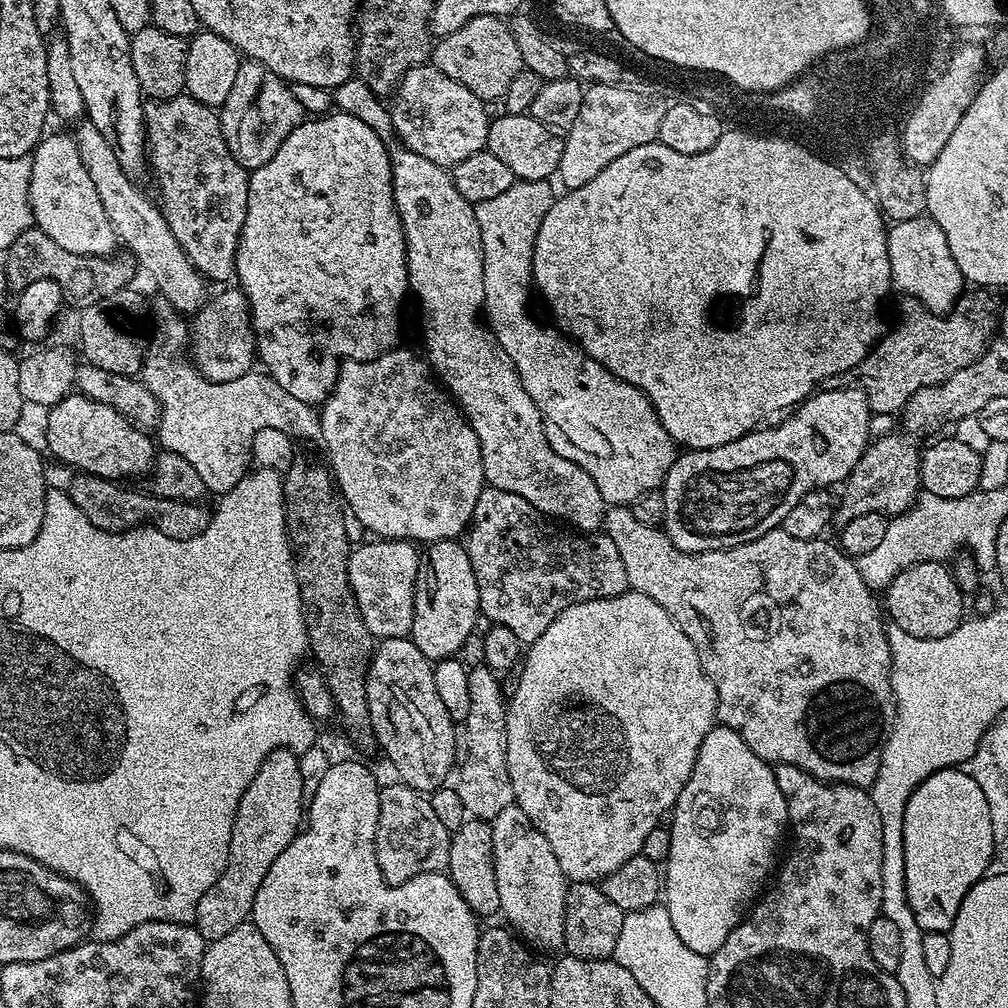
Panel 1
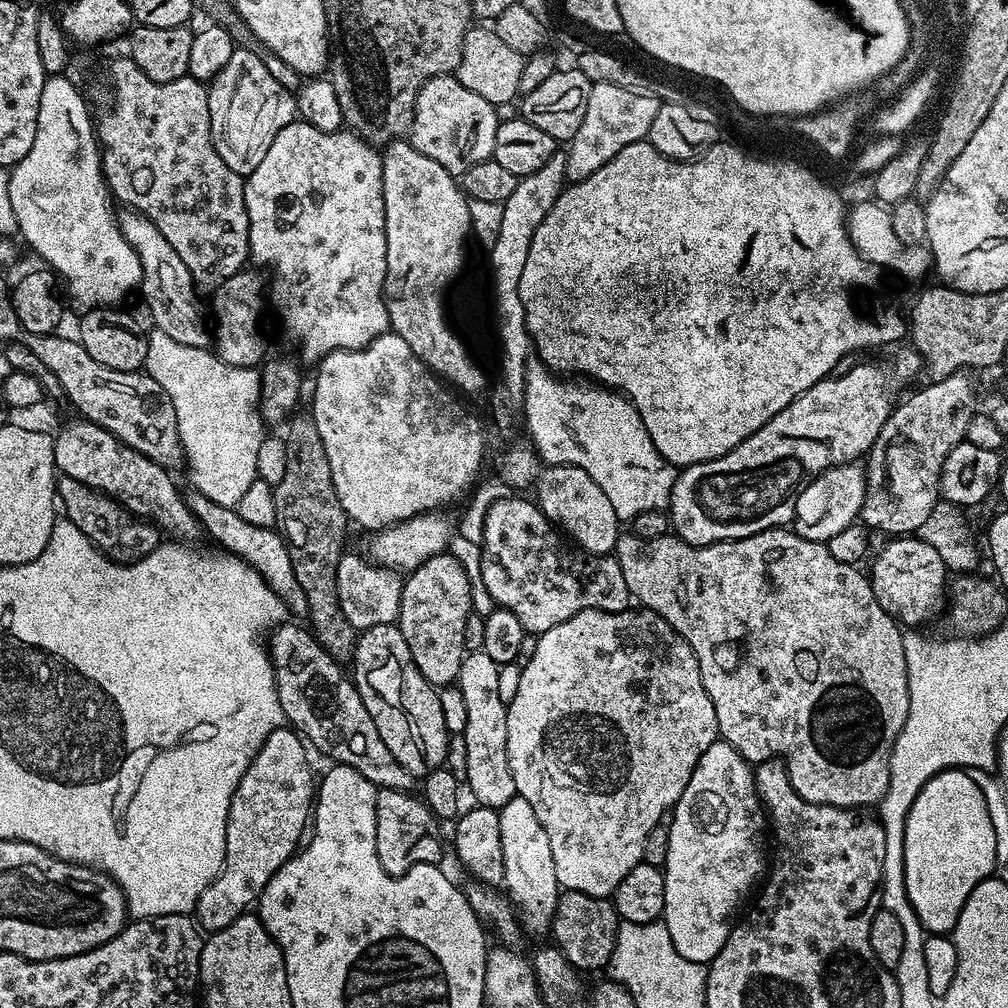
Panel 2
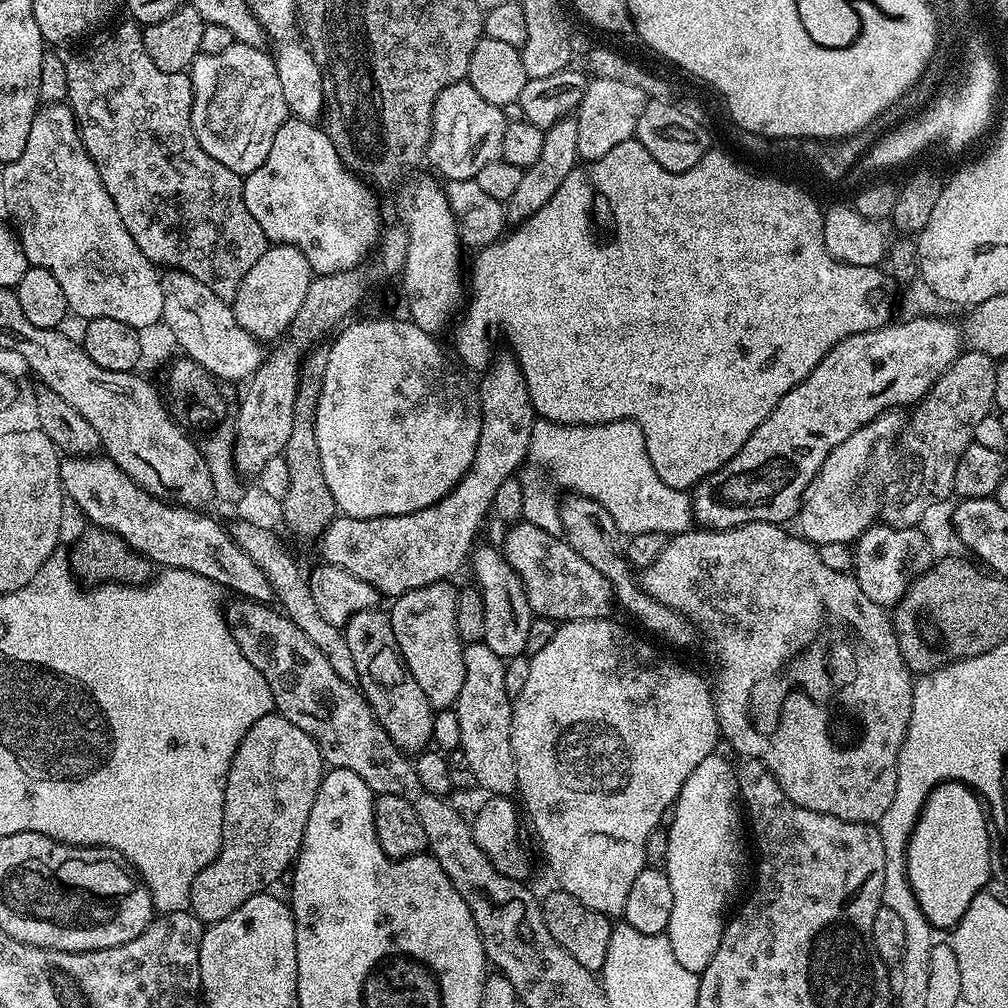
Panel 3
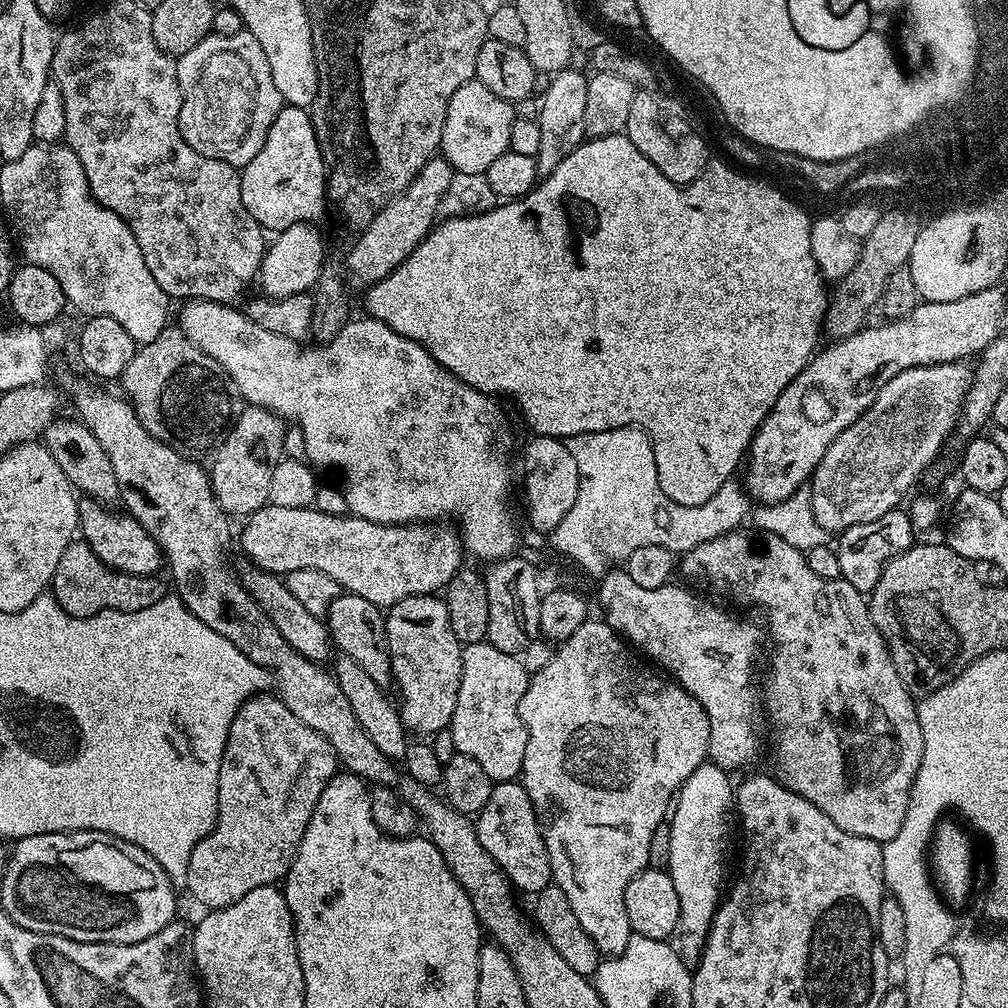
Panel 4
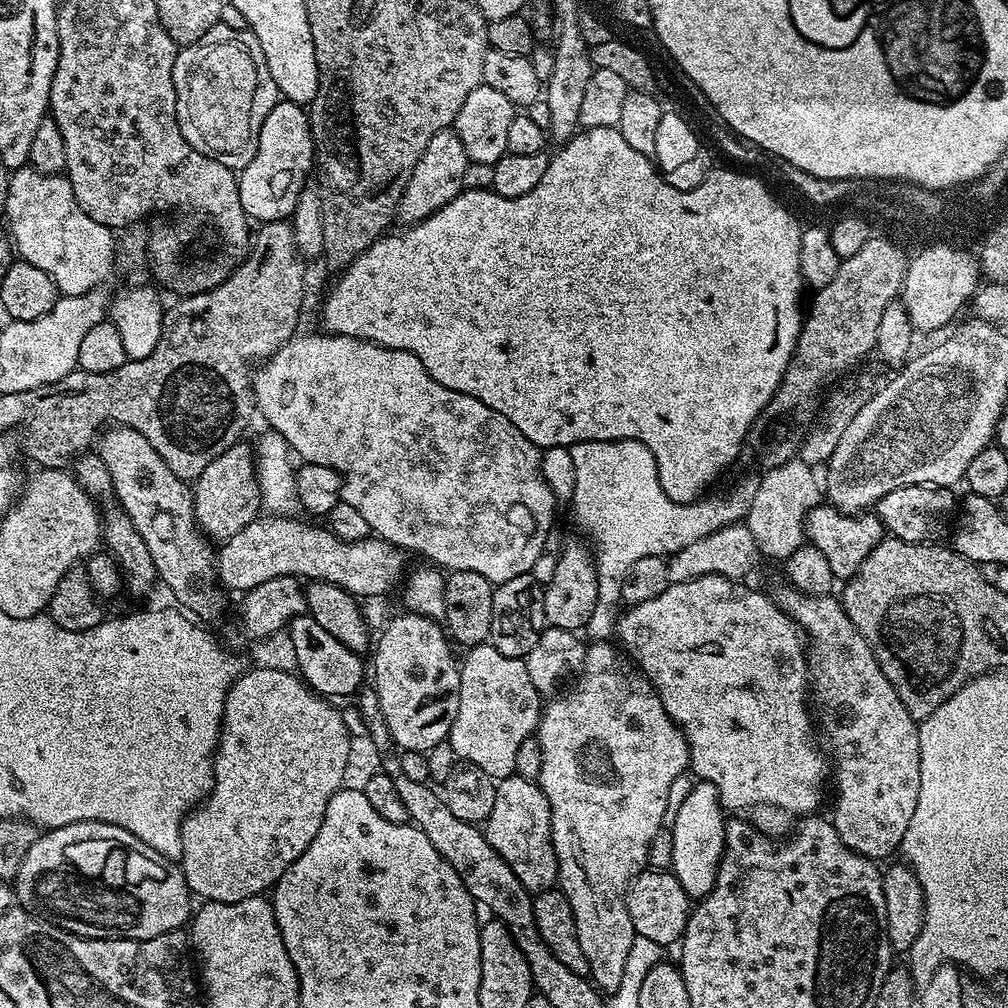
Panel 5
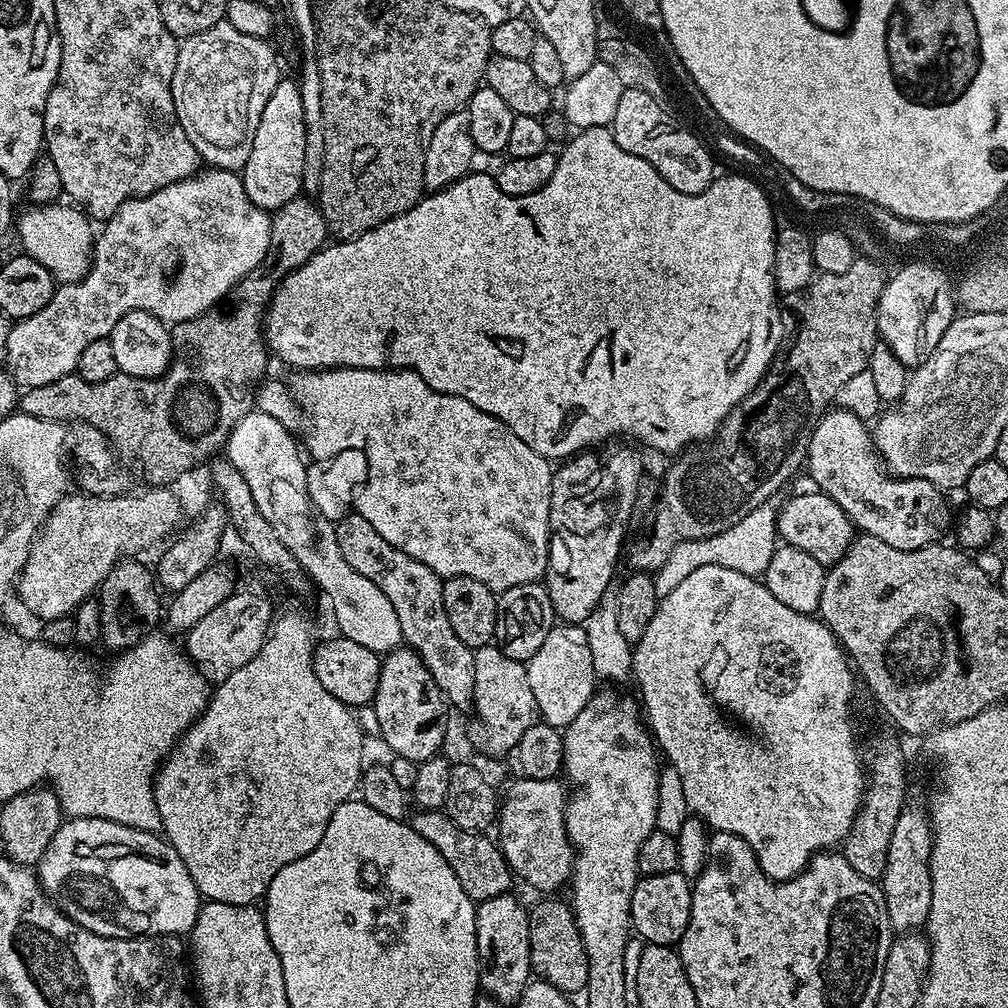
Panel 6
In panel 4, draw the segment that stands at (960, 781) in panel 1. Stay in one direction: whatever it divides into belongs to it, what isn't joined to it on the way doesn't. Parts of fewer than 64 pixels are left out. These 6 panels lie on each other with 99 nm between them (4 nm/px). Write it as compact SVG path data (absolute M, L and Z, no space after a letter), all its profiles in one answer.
M944 818L937 824L933 832L933 841L929 847L930 871L941 899L948 905L948 908L954 914L954 918L964 916L964 912L968 912L968 908L972 908L972 904L976 904L976 898L990 900L990 886L994 882L994 876L990 876L990 874L996 870L997 851L997 847L984 844L977 830L963 820L956 823Z

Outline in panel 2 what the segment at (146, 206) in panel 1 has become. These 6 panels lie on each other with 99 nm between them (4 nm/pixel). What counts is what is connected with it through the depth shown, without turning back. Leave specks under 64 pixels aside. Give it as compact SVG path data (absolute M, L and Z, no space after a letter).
M124 210L119 213L120 229L130 242L134 254L138 254L138 262L142 262L142 274L139 291L144 292L144 300L148 303L148 312L152 315L154 328L165 334L170 334L176 342L185 346L208 348L210 344L210 324L204 321L206 308L200 305L196 297L198 285L193 280L190 270L186 270L186 262L178 258L174 246L162 238L154 222L146 218L141 212Z

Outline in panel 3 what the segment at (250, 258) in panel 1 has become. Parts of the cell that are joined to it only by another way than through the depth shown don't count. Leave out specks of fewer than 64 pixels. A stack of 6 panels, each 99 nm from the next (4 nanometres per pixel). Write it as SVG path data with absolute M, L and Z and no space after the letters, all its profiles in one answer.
M295 118L285 120L282 126L278 126L278 134L274 134L274 146L270 146L266 162L243 177L243 181L246 210L254 214L254 222L262 226L269 242L289 244L302 250L313 273L326 276L355 268L365 261L364 255L368 251L369 255L377 247L382 231L377 193L344 165L342 158L338 158L338 150L334 150L334 142L330 142L323 127L313 121Z

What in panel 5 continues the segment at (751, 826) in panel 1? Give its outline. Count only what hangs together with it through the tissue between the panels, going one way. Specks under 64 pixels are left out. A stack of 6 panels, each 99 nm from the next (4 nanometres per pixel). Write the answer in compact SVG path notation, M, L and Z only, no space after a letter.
M703 782L693 783L690 794L686 794L686 799L682 801L682 806L670 826L674 840L673 862L670 870L676 875L682 890L686 890L690 898L703 898L712 892L716 876L720 872L720 860L724 857L725 823L726 810L720 804L720 795L715 786Z

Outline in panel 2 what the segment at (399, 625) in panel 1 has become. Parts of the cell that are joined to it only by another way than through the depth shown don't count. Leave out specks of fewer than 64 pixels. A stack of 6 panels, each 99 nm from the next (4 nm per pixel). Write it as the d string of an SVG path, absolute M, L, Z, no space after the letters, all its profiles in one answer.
M348 550L338 564L338 606L346 622L350 622L350 626L357 630L397 623L400 618L405 577L394 568L385 568L371 559L364 556L363 558Z

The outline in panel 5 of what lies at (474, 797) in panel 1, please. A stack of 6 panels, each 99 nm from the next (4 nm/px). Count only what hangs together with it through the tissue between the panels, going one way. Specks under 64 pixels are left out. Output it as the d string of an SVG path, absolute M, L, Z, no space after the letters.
M490 642L476 644L463 655L459 661L458 718L454 718L454 726L446 743L454 746L454 754L465 765L490 774L493 780L499 782L517 771L516 763L520 760L520 751L523 750L524 743L530 740L540 726L542 693L536 688L536 681L530 676L521 657L502 654L502 650L498 650Z

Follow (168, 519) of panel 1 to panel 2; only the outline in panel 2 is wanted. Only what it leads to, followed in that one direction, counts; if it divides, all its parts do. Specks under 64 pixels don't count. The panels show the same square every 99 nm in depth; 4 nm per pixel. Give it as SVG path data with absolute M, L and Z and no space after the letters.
M60 476L57 479L56 490L65 519L73 522L82 534L86 534L92 544L108 559L119 564L128 564L145 557L156 547L157 537L148 534L149 523L133 516L116 500L69 476Z

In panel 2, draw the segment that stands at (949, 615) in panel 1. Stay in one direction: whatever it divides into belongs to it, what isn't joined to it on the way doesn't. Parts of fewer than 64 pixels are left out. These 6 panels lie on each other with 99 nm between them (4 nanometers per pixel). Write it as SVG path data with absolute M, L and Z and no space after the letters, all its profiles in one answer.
M916 534L897 536L887 542L889 544L877 554L870 571L878 606L882 606L886 614L904 626L920 626L916 624L934 619L939 612L941 615L946 608L946 585L950 580L949 570L942 562L942 554L938 554L930 542L920 539Z

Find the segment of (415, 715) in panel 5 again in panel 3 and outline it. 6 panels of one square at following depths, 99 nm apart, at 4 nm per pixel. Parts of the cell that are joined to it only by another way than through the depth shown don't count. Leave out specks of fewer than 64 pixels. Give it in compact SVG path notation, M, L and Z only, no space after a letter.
M443 582L412 589L391 601L390 615L400 657L410 670L414 682L422 686L422 694L433 709L448 710L455 705L466 678L464 649L456 625L456 593L451 583Z

